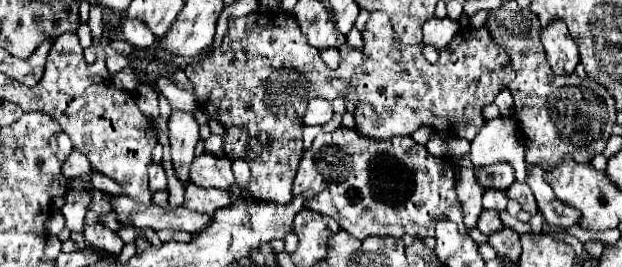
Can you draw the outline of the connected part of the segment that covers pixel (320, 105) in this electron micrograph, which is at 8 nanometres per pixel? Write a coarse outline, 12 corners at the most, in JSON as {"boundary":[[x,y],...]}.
{"boundary":[[309,100],[303,126],[323,126],[333,118],[331,102]]}

